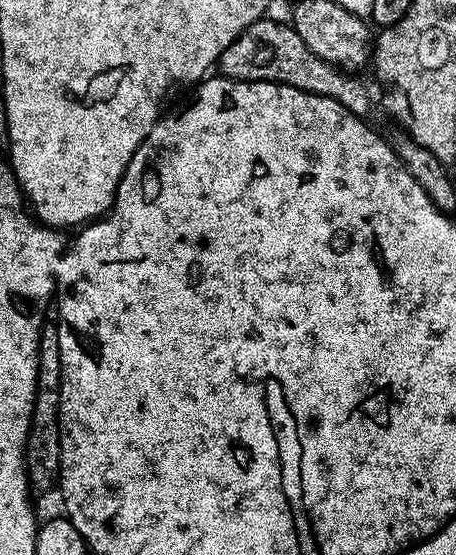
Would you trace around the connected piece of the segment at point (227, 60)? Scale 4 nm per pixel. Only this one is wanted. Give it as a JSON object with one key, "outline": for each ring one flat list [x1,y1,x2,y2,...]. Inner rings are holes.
{"outline":[[271,18,258,20,244,29,237,38,224,50,216,68,227,80,267,80,273,84,287,84,296,90,311,92,317,96,327,96,340,102,354,115,365,117,366,111,374,104,370,88,361,80,361,75,347,74,334,64,324,62,296,34,289,24,277,24]]}

